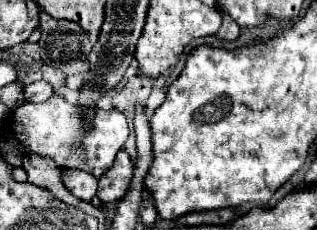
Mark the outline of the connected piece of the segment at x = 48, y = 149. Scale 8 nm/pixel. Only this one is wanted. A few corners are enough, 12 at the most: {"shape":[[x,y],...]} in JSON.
{"shape":[[51,96],[27,150],[95,178],[129,128],[117,108]]}

